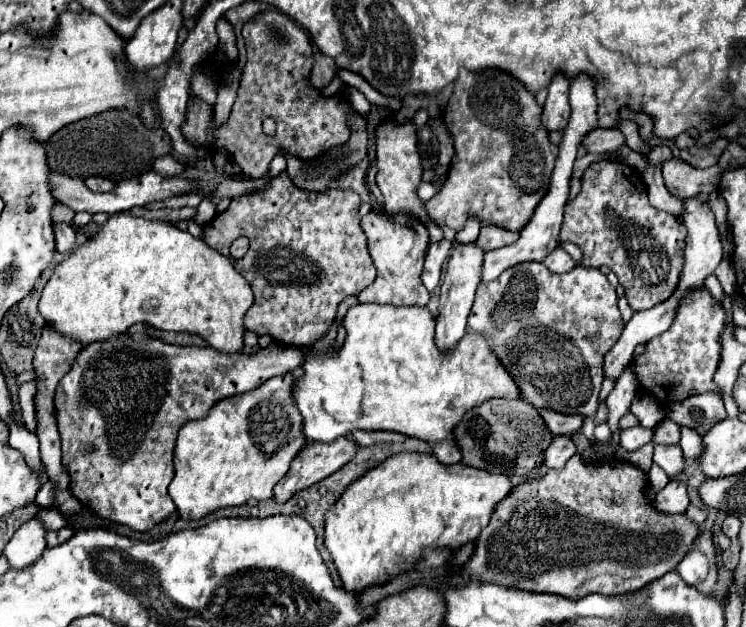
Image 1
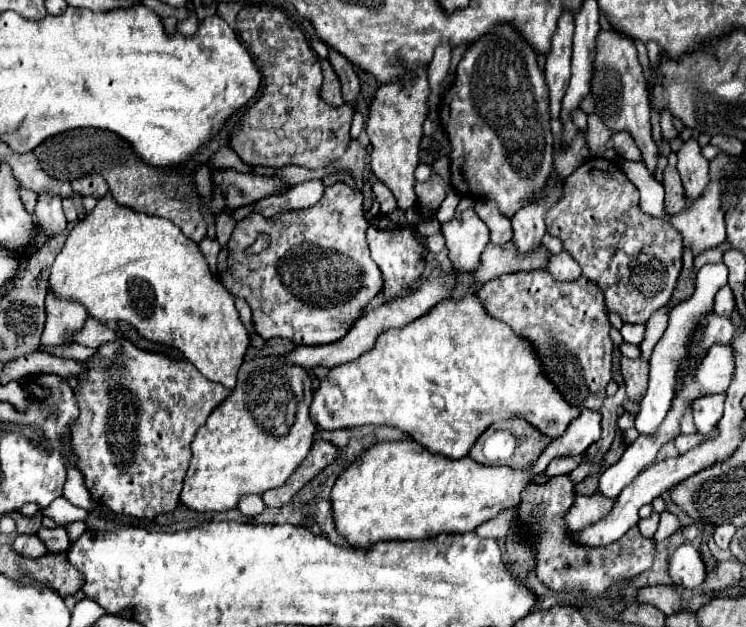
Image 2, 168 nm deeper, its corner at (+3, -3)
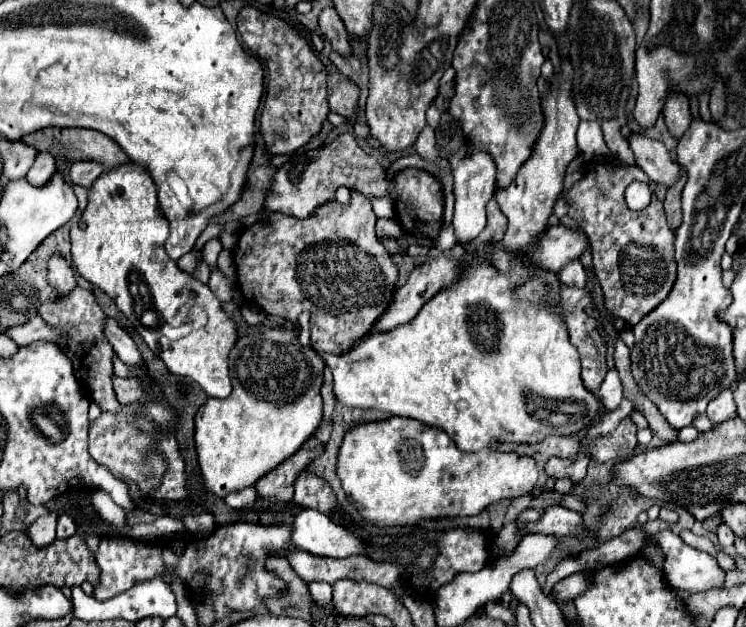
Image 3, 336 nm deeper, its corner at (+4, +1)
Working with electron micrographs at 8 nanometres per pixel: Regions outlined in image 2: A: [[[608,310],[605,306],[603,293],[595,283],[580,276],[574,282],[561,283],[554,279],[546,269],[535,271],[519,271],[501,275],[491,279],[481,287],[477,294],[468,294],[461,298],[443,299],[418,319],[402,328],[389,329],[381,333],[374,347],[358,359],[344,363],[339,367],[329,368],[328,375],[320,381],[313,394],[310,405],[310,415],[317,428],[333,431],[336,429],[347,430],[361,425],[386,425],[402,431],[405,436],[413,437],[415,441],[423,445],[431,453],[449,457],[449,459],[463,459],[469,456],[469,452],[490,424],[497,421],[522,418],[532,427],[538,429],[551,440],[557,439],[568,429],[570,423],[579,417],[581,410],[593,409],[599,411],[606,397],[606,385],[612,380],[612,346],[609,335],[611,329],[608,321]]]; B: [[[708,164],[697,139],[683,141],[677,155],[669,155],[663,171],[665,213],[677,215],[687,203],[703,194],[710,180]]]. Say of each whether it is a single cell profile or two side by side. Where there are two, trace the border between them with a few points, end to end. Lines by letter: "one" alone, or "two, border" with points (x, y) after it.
A: two, border (477, 294), (490, 314), (533, 344), (549, 378), (569, 402), (581, 409)
B: two, border (676, 155), (676, 167), (687, 202)

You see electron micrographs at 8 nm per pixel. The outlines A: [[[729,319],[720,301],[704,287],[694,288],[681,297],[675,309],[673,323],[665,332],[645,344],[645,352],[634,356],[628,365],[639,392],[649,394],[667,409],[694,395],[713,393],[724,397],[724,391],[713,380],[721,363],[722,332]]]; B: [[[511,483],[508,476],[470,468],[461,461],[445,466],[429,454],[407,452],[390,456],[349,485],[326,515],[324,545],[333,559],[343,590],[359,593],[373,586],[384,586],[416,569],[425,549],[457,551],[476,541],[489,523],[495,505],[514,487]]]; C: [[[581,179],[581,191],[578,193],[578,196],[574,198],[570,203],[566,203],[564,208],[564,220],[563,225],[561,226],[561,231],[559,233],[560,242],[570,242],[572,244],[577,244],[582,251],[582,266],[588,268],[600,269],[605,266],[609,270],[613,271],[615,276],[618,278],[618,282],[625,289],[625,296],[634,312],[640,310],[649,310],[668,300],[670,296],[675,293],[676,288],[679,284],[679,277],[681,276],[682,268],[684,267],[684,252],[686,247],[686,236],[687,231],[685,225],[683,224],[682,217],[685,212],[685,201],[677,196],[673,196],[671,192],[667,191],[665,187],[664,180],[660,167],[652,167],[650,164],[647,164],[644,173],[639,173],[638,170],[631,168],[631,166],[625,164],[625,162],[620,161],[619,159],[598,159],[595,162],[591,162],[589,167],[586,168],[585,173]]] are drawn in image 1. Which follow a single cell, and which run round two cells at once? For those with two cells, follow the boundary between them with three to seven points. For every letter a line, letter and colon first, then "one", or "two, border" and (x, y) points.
A: one
B: one
C: two, border (643, 174), (648, 201), (656, 209), (668, 212), (681, 219)

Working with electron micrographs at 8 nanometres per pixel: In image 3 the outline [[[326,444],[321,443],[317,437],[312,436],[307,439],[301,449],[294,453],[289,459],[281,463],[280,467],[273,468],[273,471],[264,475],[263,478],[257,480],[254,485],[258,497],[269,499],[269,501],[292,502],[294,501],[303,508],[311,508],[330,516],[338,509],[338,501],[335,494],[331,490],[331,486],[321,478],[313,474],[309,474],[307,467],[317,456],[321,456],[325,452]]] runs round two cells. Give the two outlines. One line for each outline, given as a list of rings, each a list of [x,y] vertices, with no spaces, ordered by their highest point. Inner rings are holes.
[[[317,437],[307,439],[301,449],[281,463],[280,467],[273,468],[273,471],[257,480],[254,488],[258,497],[275,502],[292,502],[297,477],[307,471],[310,463],[321,456],[325,448],[326,444],[321,443]]]
[[[308,471],[297,477],[293,501],[303,508],[315,509],[328,516],[338,509],[338,501],[331,486]]]

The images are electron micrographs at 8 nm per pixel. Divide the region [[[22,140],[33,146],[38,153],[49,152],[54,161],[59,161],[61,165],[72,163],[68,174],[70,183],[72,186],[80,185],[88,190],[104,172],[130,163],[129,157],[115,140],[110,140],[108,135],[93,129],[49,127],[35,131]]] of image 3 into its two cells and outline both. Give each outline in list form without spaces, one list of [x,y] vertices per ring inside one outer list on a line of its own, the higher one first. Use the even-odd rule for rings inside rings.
[[[49,127],[35,131],[31,135],[25,136],[22,140],[24,143],[33,146],[38,153],[49,152],[49,155],[54,157],[54,161],[59,161],[61,165],[77,163],[80,160],[89,160],[101,163],[104,172],[109,172],[115,167],[130,163],[129,157],[115,140],[110,140],[108,135],[93,129]]]
[[[80,160],[72,164],[68,174],[72,186],[80,185],[90,190],[97,178],[104,173],[103,165],[99,162]]]

